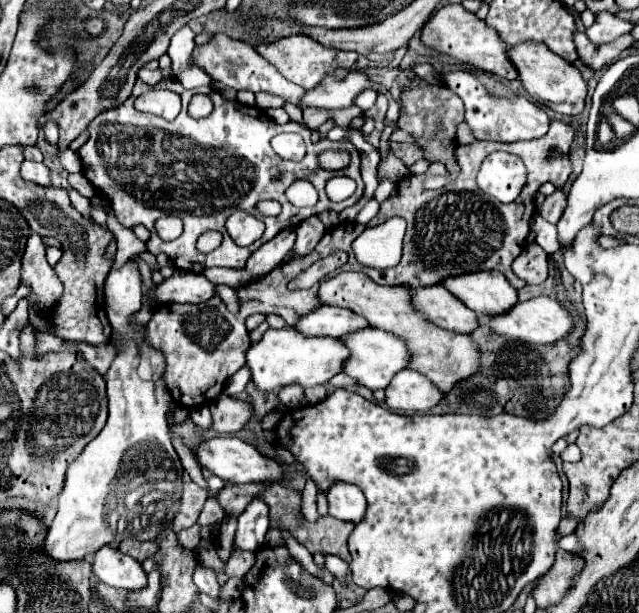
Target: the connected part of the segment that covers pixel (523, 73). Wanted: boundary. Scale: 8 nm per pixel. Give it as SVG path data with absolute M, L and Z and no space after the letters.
M534 43L514 45L508 47L508 57L518 71L520 83L534 101L540 101L542 105L550 107L560 115L578 115L584 109L586 91L588 91L586 81L572 63L558 57L554 51L546 49L546 45L534 45Z

